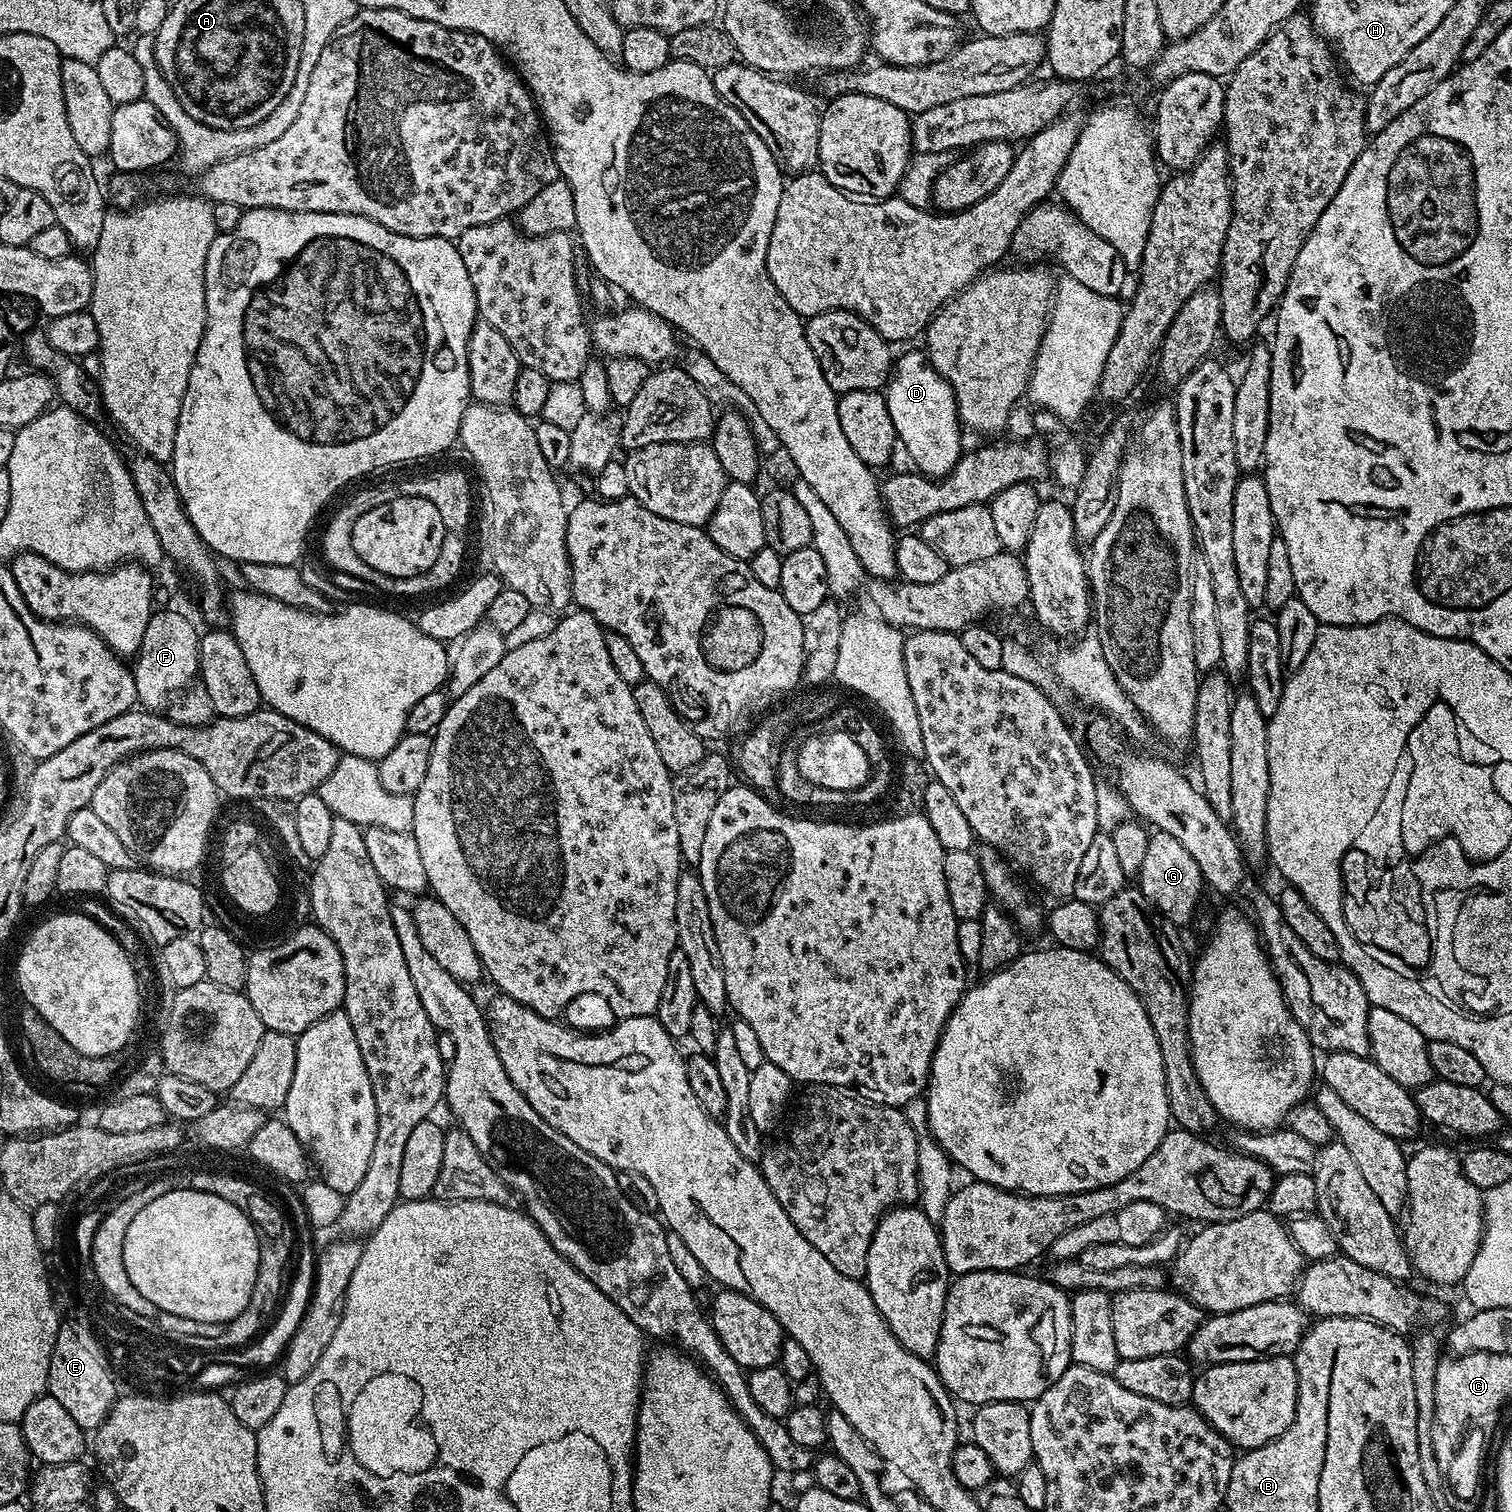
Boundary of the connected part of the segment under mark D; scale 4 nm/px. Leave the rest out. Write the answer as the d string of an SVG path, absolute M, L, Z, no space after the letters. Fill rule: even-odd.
M927 351L904 352L895 357L886 385L890 422L894 422L896 438L901 449L908 451L915 471L921 476L948 476L960 461L960 410L952 387L938 374L928 360Z

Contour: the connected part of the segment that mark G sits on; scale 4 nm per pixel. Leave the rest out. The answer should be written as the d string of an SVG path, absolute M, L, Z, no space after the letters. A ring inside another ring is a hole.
M1157 831L1150 834L1136 880L1143 896L1178 928L1182 928L1191 920L1205 887L1198 862L1170 834Z

